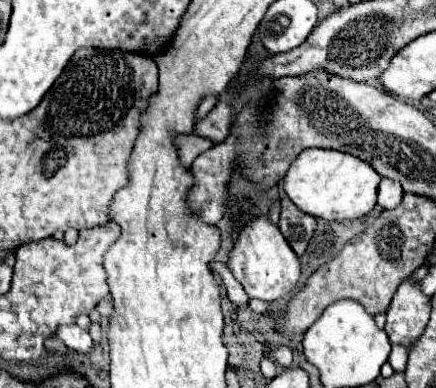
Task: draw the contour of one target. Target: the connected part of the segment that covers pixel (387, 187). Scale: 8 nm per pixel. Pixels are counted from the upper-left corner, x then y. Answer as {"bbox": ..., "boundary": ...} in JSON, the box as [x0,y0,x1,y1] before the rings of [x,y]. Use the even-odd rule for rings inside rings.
{"bbox":[378,179,402,209],"boundary":[[[382,179],[380,187],[378,187],[378,205],[382,209],[394,209],[400,205],[402,201],[402,185],[392,181],[392,179]]]}

